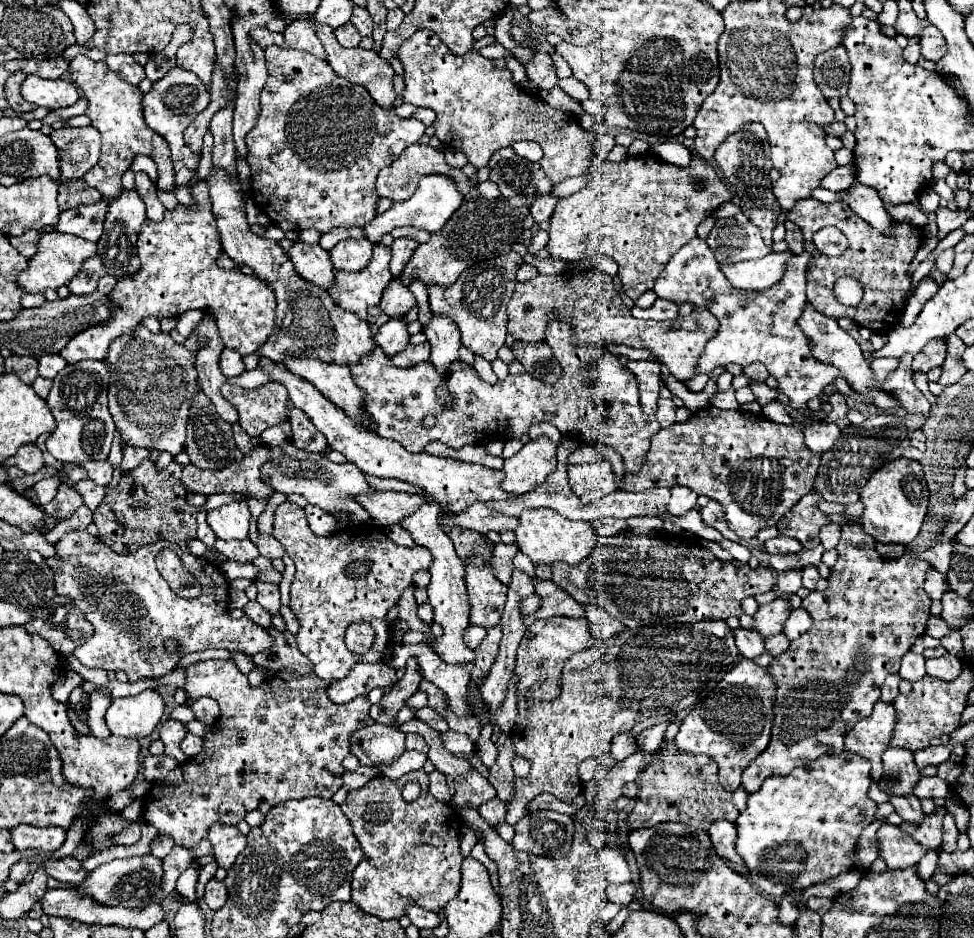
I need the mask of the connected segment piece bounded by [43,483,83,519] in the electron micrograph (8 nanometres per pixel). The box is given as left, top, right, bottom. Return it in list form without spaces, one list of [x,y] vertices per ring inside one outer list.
[[[63,483],[59,487],[57,497],[51,503],[47,503],[43,509],[47,515],[53,515],[57,519],[69,519],[81,505],[83,505],[83,497],[73,487]]]

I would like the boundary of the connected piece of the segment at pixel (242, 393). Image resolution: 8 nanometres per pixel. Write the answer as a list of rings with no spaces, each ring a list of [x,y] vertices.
[[[277,381],[259,389],[243,389],[239,385],[225,383],[221,393],[237,407],[239,425],[251,437],[259,437],[267,427],[287,421],[287,389]]]

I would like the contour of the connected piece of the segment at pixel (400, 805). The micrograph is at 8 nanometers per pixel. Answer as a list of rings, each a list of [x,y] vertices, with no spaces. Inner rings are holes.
[[[423,769],[411,771],[397,781],[375,777],[365,787],[349,791],[347,799],[341,803],[341,809],[363,847],[363,861],[353,871],[351,901],[369,915],[399,919],[405,915],[409,903],[439,911],[459,891],[463,863],[459,835],[463,825],[459,813],[447,803],[437,801],[427,791],[427,785],[429,777]],[[407,781],[419,781],[423,789],[421,797],[413,803],[407,803],[401,797],[401,787]]]

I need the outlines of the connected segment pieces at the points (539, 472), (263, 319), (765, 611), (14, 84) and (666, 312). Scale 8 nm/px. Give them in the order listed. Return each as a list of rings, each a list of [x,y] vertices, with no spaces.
[[[549,437],[531,439],[523,445],[523,449],[505,461],[505,481],[501,487],[507,493],[523,495],[533,491],[551,475],[557,467],[557,445]]]
[[[193,183],[191,189],[195,207],[177,205],[177,209],[165,211],[163,221],[143,223],[137,241],[137,253],[143,261],[141,271],[121,279],[111,291],[111,297],[115,299],[115,315],[107,323],[81,331],[61,349],[67,363],[79,363],[85,359],[101,361],[107,355],[111,341],[131,331],[131,327],[137,327],[143,317],[179,317],[189,309],[207,309],[213,313],[225,347],[235,349],[241,355],[257,351],[257,347],[267,341],[267,335],[271,335],[275,327],[275,295],[269,287],[263,287],[255,275],[217,267],[223,249],[219,247],[219,231],[215,231],[215,219],[211,215],[207,183]]]
[[[779,597],[767,605],[761,605],[759,611],[753,615],[753,631],[759,631],[763,639],[781,633],[783,623],[789,615],[789,601],[785,597]]]
[[[15,71],[15,73],[7,79],[7,83],[5,83],[5,99],[7,99],[7,103],[9,103],[17,113],[33,111],[33,109],[35,109],[35,105],[27,103],[27,101],[21,97],[21,83],[25,81],[25,77],[27,77],[27,73]]]
[[[657,299],[655,305],[651,305],[649,309],[639,309],[633,307],[631,313],[639,319],[653,319],[653,321],[665,321],[665,319],[675,319],[677,317],[679,307],[675,307],[675,303],[667,303],[663,299]]]

